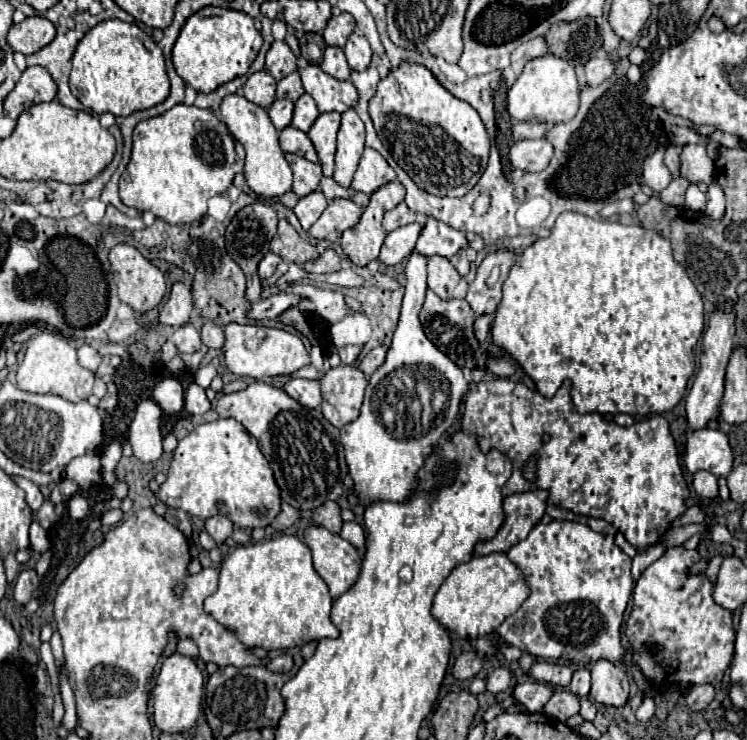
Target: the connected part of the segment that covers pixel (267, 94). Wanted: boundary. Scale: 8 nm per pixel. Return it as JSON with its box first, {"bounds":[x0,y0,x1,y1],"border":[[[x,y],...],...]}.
{"bounds":[243,70,277,110],"border":[[[261,70],[249,76],[249,80],[243,86],[243,96],[267,110],[269,104],[273,104],[275,100],[275,90],[277,90],[277,80],[269,76],[269,72]]]}

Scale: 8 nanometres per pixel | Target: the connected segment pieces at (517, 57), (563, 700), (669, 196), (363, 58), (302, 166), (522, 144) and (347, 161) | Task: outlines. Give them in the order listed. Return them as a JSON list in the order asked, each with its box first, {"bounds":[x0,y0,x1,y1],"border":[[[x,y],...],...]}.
[{"bounds":[511,36,549,76],"border":[[[537,36],[529,42],[523,42],[513,54],[511,54],[511,68],[515,72],[515,76],[521,74],[523,66],[533,60],[533,58],[539,58],[539,56],[545,56],[549,52],[549,46],[547,46],[547,40],[545,36]]]},{"bounds":[543,690,579,722],"border":[[[555,690],[543,712],[555,720],[565,722],[569,716],[579,712],[579,698],[567,690]]]},{"bounds":[661,176,691,208],"border":[[[679,176],[675,178],[663,192],[661,192],[661,200],[669,206],[675,206],[675,208],[681,208],[683,206],[683,196],[685,196],[685,190],[691,182],[685,178],[685,176]]]},{"bounds":[343,34,373,72],"border":[[[351,34],[343,50],[345,50],[345,56],[347,56],[347,62],[349,62],[351,70],[363,72],[365,68],[369,68],[369,62],[371,62],[373,52],[371,52],[369,42],[367,42],[365,36]]]},{"bounds":[285,154,323,198],"border":[[[287,154],[285,158],[293,170],[293,192],[297,194],[297,198],[303,198],[309,192],[315,192],[319,188],[319,180],[323,176],[321,164],[313,164],[297,154]]]},{"bounds":[509,138,555,172],"border":[[[547,138],[519,140],[511,146],[509,160],[515,168],[521,168],[525,172],[541,172],[549,166],[553,152],[555,148]]]},{"bounds":[335,108,365,188],"border":[[[349,108],[343,114],[341,128],[337,134],[337,154],[335,154],[335,182],[347,188],[357,170],[361,152],[365,148],[365,126],[357,112]]]}]

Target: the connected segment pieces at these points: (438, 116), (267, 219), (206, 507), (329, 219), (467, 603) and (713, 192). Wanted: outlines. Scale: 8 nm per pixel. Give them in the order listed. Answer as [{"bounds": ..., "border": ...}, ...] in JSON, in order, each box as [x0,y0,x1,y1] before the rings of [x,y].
[{"bounds":[369,62,491,198],"border":[[[401,62],[397,70],[391,70],[389,76],[379,82],[377,92],[369,102],[369,114],[381,142],[389,146],[393,160],[409,174],[409,178],[421,190],[435,196],[457,198],[465,196],[483,176],[489,160],[491,142],[481,116],[467,102],[451,96],[425,66]]]},{"bounds":[225,202,277,282],"border":[[[261,202],[249,204],[243,210],[239,210],[235,214],[235,218],[231,220],[231,224],[227,226],[227,232],[225,232],[227,252],[241,266],[241,270],[247,276],[247,282],[259,282],[257,264],[269,252],[269,242],[273,240],[275,232],[277,232],[277,214],[275,214],[275,210],[271,206],[265,206]]]},{"bounds":[157,418,281,530],"border":[[[231,418],[201,424],[179,440],[173,452],[169,476],[161,484],[157,498],[167,506],[185,510],[203,520],[219,514],[229,516],[229,520],[243,530],[269,526],[281,508],[279,488],[257,440]]]},{"bounds":[307,198,363,242],"border":[[[337,198],[325,208],[321,218],[309,228],[307,234],[309,238],[317,238],[317,240],[323,238],[329,242],[337,242],[347,228],[353,228],[357,224],[361,214],[363,208],[357,206],[353,200]]]},{"bounds":[433,554,529,638],"border":[[[489,554],[489,556],[473,556],[469,562],[459,564],[451,570],[451,574],[445,578],[445,582],[441,584],[439,592],[435,594],[433,600],[433,616],[451,632],[457,632],[461,638],[477,638],[477,636],[485,636],[489,632],[493,632],[495,628],[499,628],[499,624],[511,616],[513,612],[517,612],[517,608],[529,598],[529,584],[525,580],[525,574],[517,568],[517,564],[513,564],[507,554]]]},{"bounds":[705,180,725,218],"border":[[[713,180],[707,190],[707,210],[705,214],[709,218],[721,218],[725,212],[725,194],[721,192],[721,186]]]}]

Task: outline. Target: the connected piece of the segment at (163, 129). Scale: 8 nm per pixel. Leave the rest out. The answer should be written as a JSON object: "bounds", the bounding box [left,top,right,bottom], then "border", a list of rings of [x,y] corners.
{"bounds":[119,104,245,224],"border":[[[177,104],[157,118],[143,120],[133,130],[133,154],[119,180],[125,206],[153,212],[169,224],[191,224],[207,214],[207,200],[227,192],[237,172],[243,172],[245,150],[229,128],[209,110]]]}

